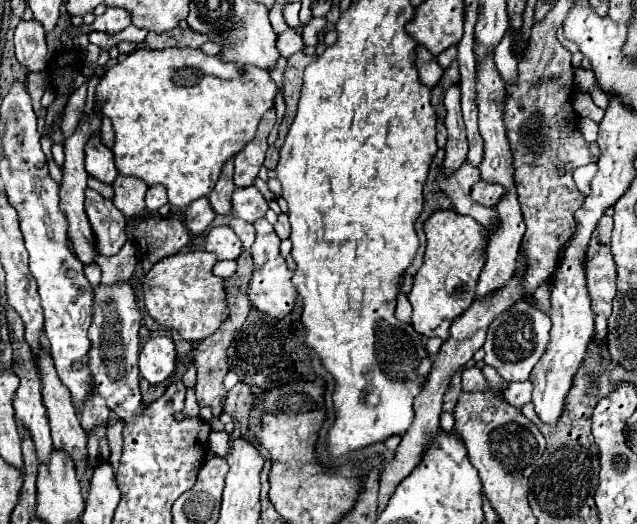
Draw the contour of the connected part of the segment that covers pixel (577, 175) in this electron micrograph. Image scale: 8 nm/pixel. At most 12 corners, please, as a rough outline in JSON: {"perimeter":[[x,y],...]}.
{"perimeter":[[597,164],[581,166],[573,171],[580,192],[589,194],[591,178],[597,174]]}

